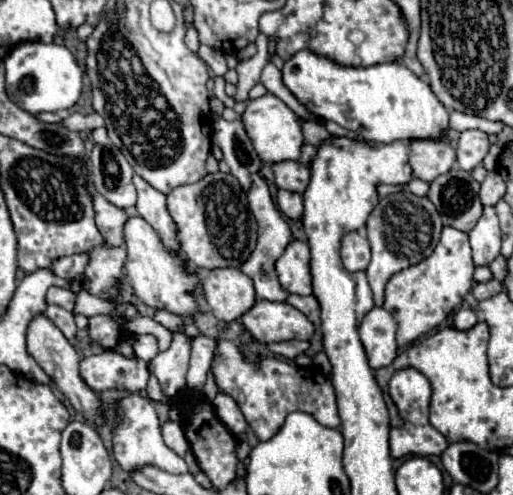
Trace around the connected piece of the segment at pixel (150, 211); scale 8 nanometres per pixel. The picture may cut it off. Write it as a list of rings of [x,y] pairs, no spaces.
[[[133,176],[133,184],[137,188],[137,212],[141,218],[145,218],[161,236],[165,248],[169,248],[171,252],[181,252],[179,244],[175,240],[175,224],[167,212],[165,206],[165,194],[161,194],[159,190],[155,190],[151,184],[147,184],[141,176]]]

